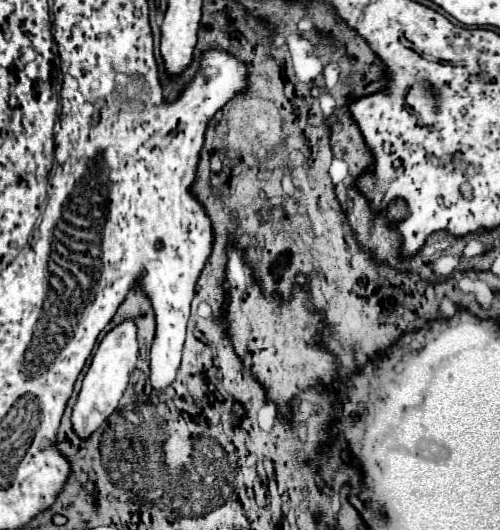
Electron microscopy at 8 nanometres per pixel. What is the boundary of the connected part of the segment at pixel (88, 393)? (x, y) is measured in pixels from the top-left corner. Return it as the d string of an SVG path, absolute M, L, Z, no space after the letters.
M125 319L109 333L105 333L91 359L91 367L83 377L83 387L73 407L73 431L81 439L87 439L115 411L129 383L129 375L135 369L135 363L137 363L137 327L133 319Z

